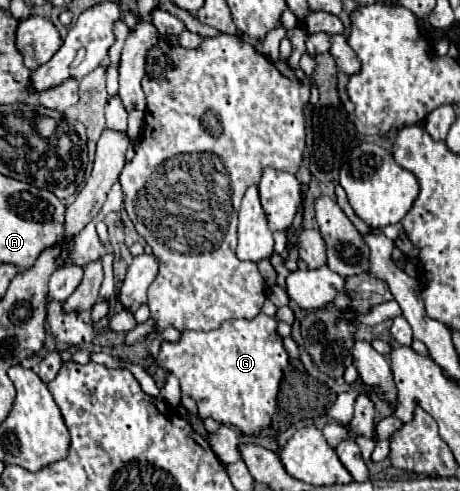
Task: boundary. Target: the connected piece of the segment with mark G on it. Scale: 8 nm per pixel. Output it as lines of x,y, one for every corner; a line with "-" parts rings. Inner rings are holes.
258,313
254,319
230,319
214,331
184,331
178,343
162,343
158,365
180,379
182,395
188,395
198,405
198,417
212,417
218,423
232,423
244,435
252,435
258,429
266,429
276,411
276,393
282,379
282,369
288,365
288,351
282,337
276,331
278,321
266,313

